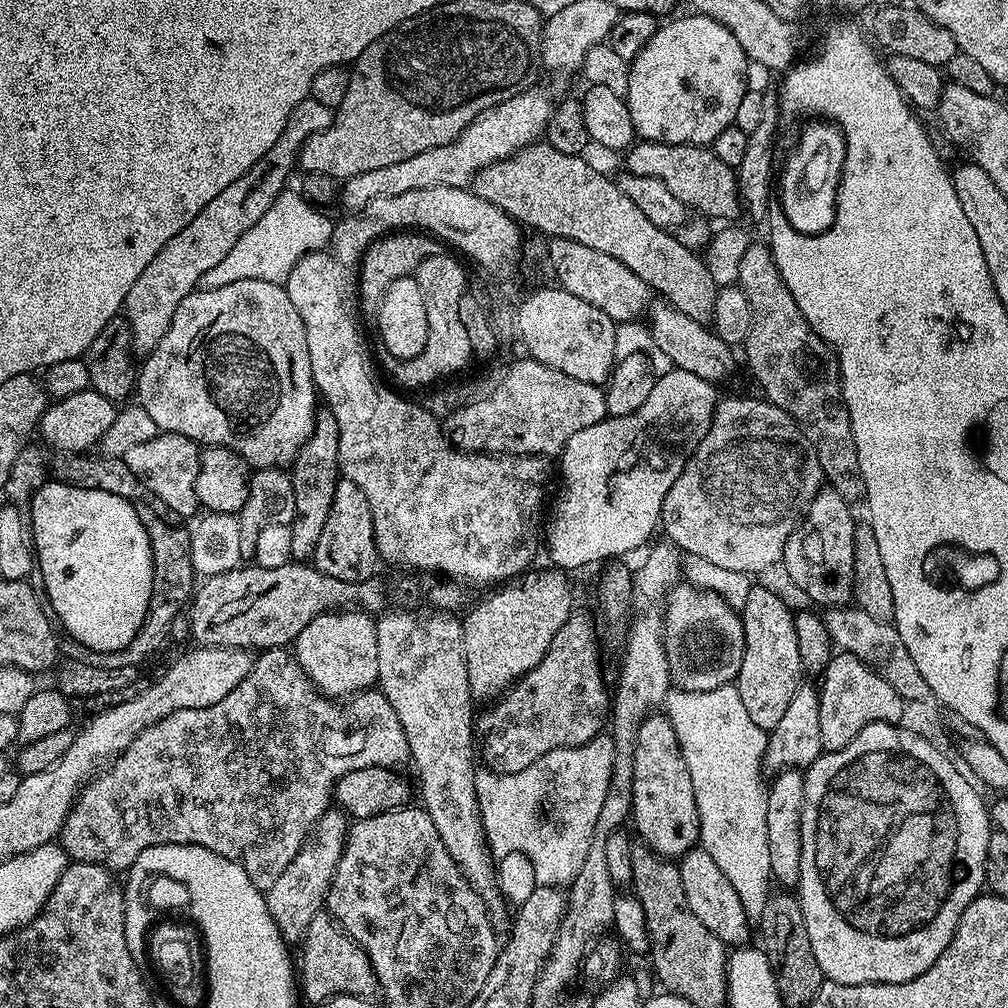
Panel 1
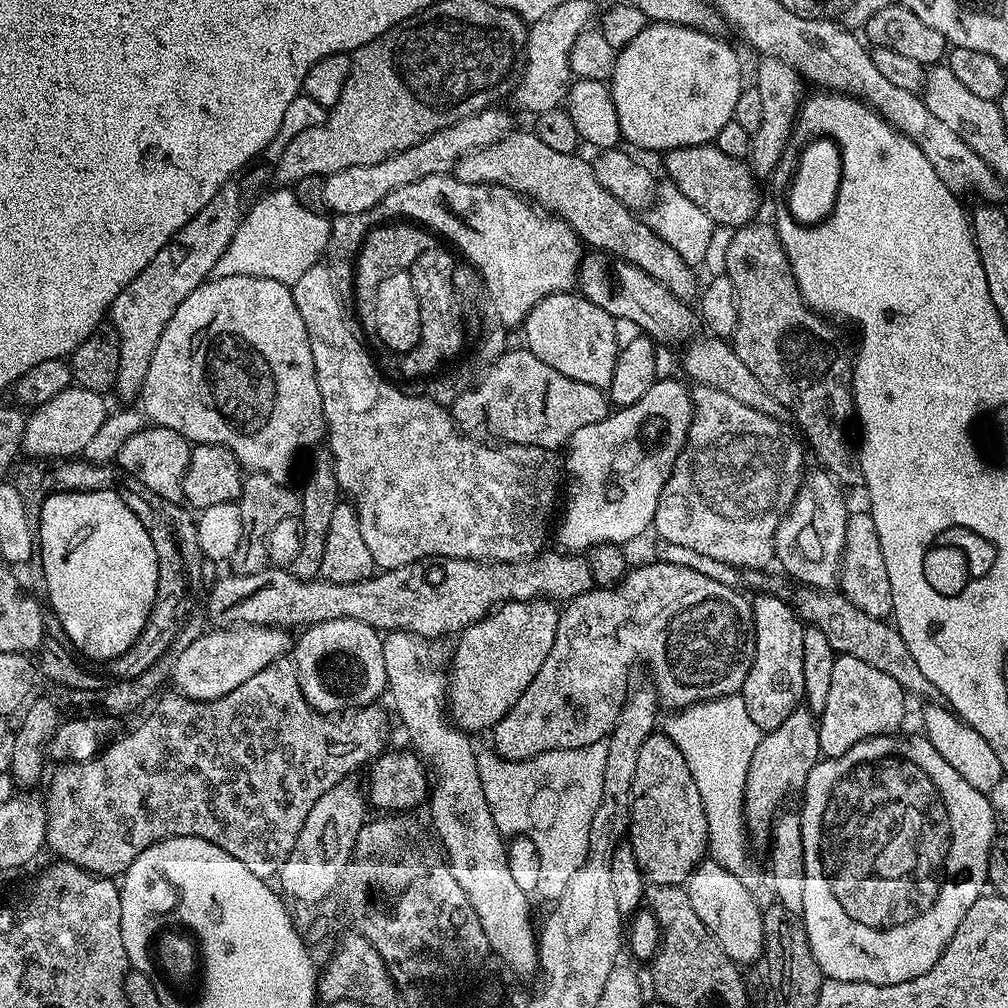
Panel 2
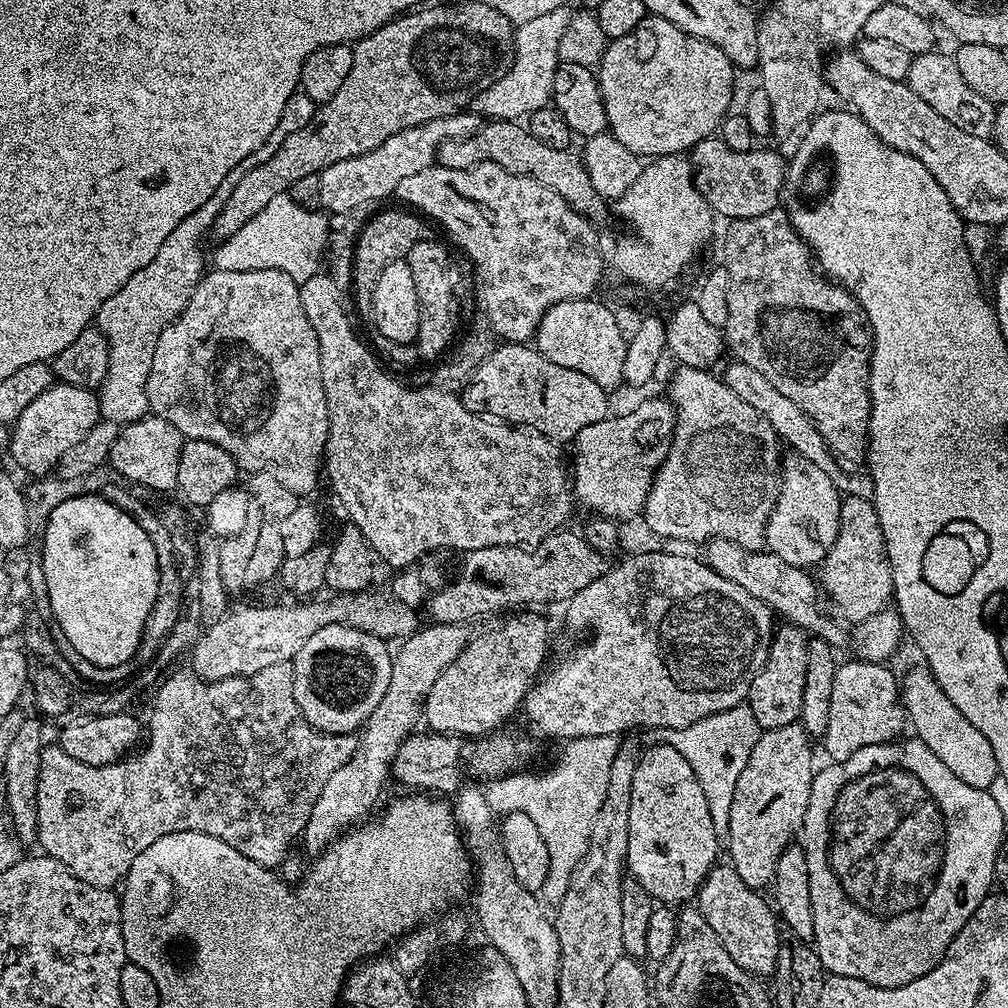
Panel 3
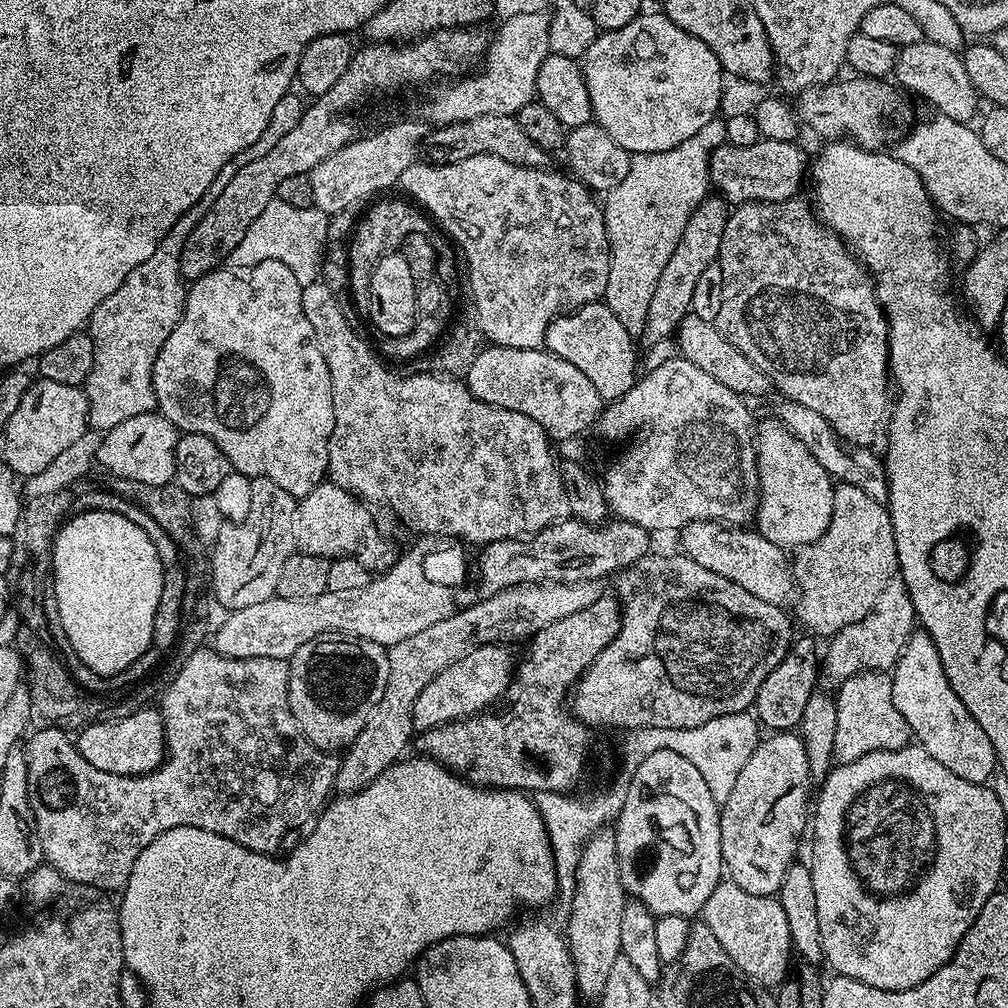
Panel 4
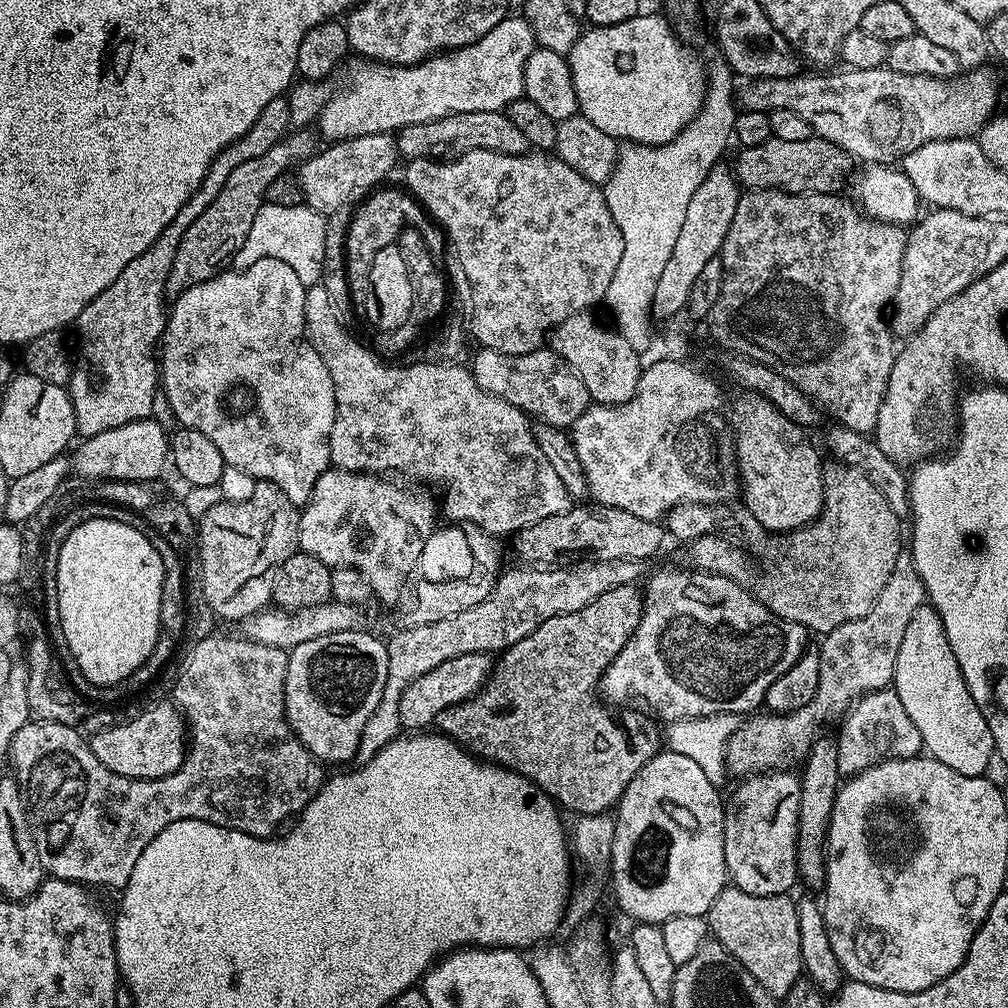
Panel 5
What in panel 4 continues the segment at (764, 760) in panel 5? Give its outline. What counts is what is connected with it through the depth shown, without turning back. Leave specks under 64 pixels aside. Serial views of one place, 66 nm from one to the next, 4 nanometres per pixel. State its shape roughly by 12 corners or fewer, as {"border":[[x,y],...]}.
{"border":[[904,581],[886,582],[822,652],[835,682],[892,670],[917,627]]}

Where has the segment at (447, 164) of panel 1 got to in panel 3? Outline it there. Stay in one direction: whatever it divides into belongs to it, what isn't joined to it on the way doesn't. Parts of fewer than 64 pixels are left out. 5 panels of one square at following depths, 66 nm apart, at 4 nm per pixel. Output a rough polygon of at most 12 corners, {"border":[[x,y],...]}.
{"border":[[471,110],[390,134],[319,172],[321,209],[375,205],[473,136]]}

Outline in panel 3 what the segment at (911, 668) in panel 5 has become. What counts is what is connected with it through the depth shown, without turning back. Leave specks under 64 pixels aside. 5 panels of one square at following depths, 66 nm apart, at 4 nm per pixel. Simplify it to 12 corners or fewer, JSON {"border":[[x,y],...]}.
{"border":[[926,666],[901,681],[917,739],[975,789],[999,777],[986,736]]}

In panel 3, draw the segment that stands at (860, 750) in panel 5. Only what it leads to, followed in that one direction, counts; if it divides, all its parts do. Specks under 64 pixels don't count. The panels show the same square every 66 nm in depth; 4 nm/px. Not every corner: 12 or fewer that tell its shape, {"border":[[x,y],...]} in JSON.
{"border":[[849,658],[834,674],[829,761],[890,744],[906,728],[887,663]]}

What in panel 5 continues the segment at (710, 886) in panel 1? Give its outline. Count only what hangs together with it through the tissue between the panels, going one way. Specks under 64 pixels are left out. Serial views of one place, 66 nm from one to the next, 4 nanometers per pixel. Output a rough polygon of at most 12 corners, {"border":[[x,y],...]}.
{"border":[[725,886],[711,935],[774,998],[801,979],[791,895]]}

